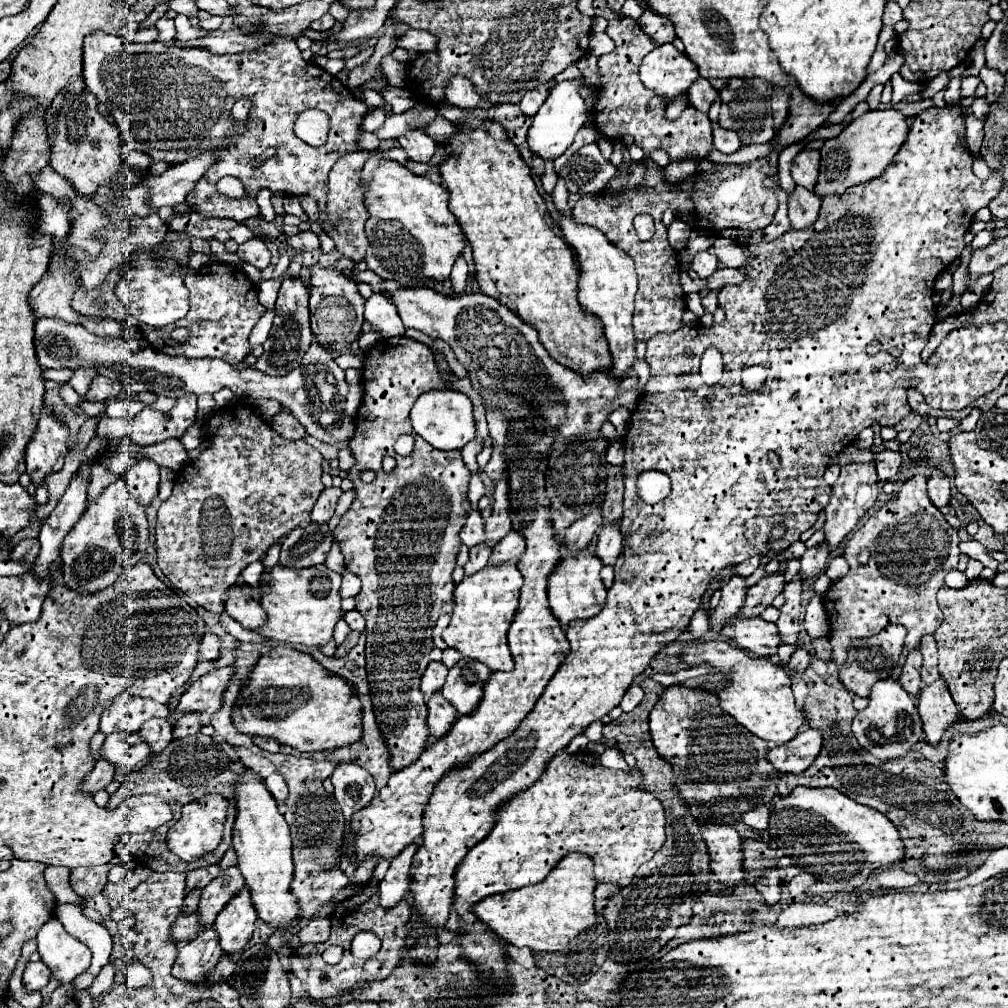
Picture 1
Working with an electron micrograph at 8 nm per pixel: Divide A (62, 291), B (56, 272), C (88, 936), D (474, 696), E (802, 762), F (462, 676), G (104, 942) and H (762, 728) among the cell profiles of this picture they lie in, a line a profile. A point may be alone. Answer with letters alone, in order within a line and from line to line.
A B
C G
D F
E
H

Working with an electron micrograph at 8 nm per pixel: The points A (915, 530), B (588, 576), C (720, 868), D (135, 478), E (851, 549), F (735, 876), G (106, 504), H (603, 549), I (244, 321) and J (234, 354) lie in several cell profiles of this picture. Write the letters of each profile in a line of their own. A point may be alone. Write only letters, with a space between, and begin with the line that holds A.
A E
B
C F
D
G
H
I J

